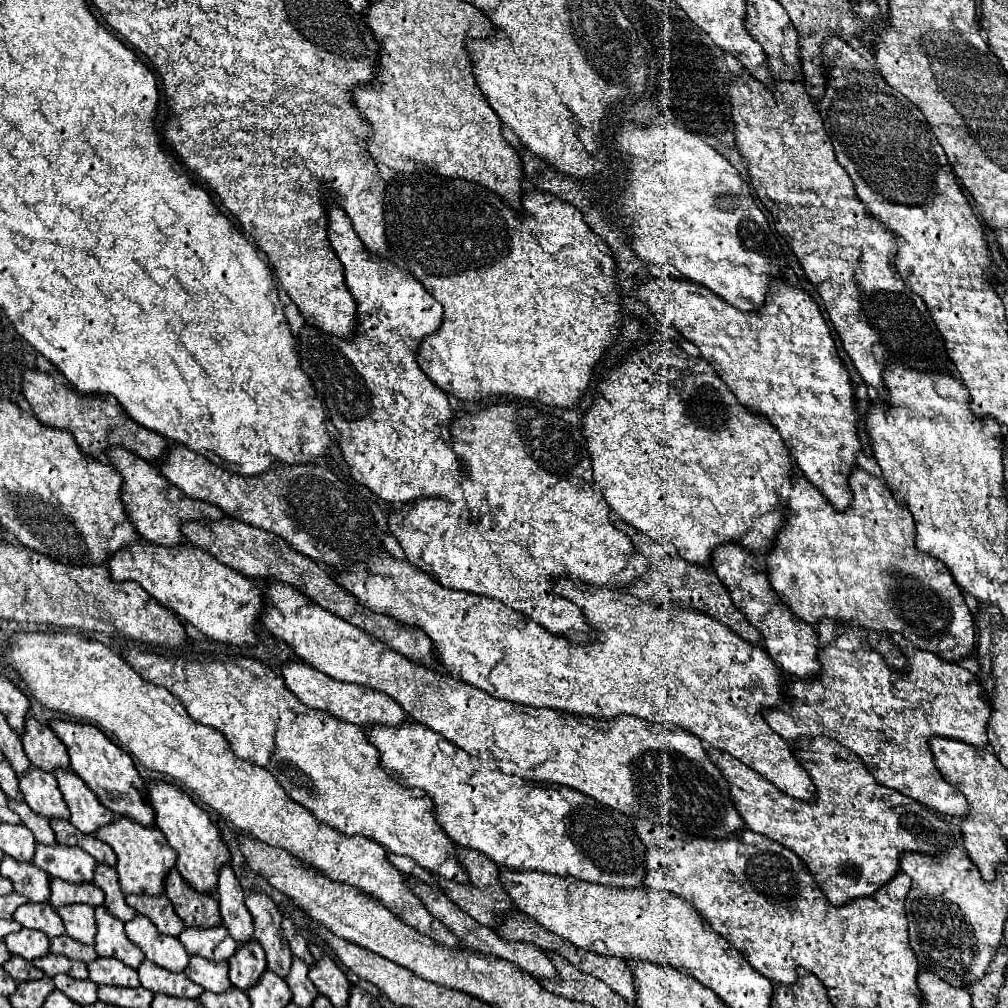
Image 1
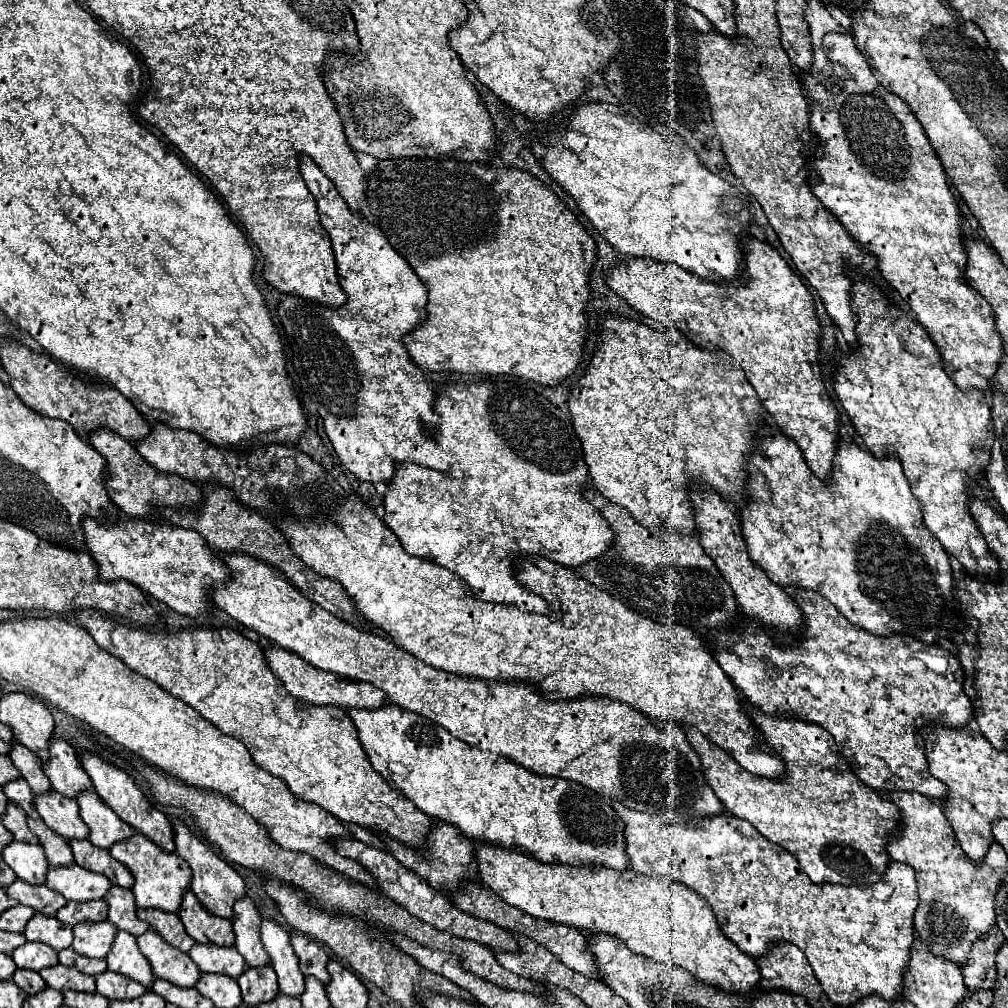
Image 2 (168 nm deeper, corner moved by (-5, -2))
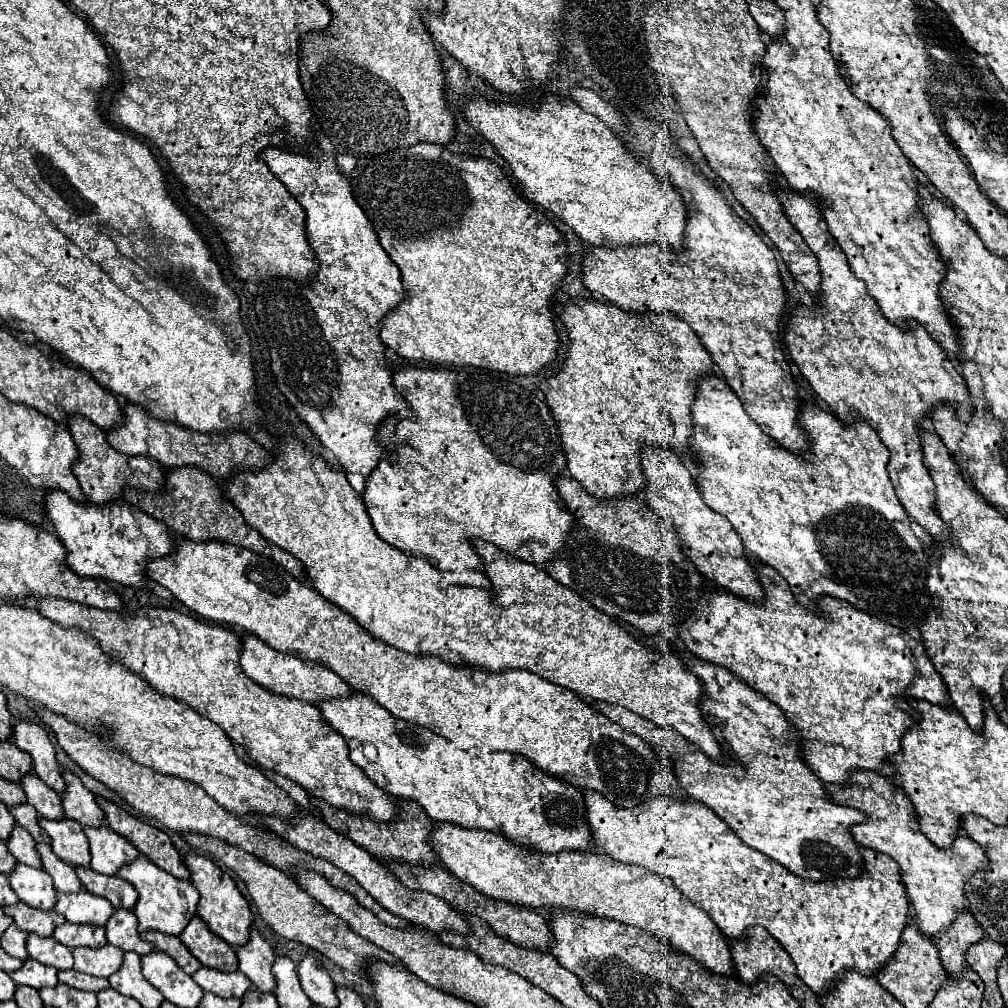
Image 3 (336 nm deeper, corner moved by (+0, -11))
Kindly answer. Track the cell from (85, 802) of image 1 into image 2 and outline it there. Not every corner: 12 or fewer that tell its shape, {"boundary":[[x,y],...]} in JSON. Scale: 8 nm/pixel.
{"boundary":[[96,792],[76,798],[88,840],[110,850],[134,834]]}

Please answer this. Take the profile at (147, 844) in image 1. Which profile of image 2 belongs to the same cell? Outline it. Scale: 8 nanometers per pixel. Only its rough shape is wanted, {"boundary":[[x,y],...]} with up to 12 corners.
{"boundary":[[144,834],[110,856],[136,880],[138,908],[178,914],[190,866]]}

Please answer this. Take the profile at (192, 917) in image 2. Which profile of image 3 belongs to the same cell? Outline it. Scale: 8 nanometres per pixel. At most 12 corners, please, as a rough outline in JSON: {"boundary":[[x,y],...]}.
{"boundary":[[195,915],[179,939],[203,967],[237,971],[235,949]]}

